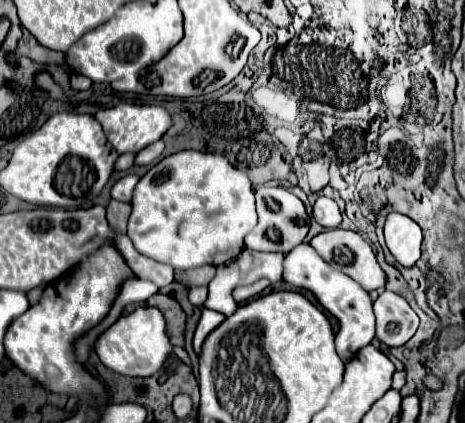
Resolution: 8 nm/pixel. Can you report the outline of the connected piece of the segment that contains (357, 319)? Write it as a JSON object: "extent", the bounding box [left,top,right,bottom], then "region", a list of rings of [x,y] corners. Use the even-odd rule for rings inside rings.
{"extent":[284,242,374,362],"region":[[[306,242],[294,246],[284,258],[284,280],[292,286],[306,288],[314,292],[318,302],[338,318],[340,330],[336,334],[336,352],[342,358],[342,362],[350,362],[354,354],[372,342],[374,338],[374,314],[372,314],[372,300],[368,292],[354,282],[350,276],[342,274],[340,270],[334,270],[328,262],[322,260],[322,256]]]}

